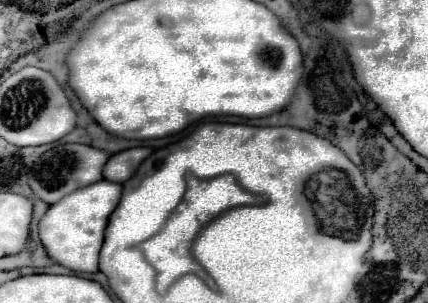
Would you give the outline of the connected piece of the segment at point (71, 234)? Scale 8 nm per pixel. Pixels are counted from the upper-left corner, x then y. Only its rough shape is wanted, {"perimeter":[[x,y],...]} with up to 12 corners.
{"perimeter":[[121,185],[81,187],[39,221],[47,255],[99,271]]}

